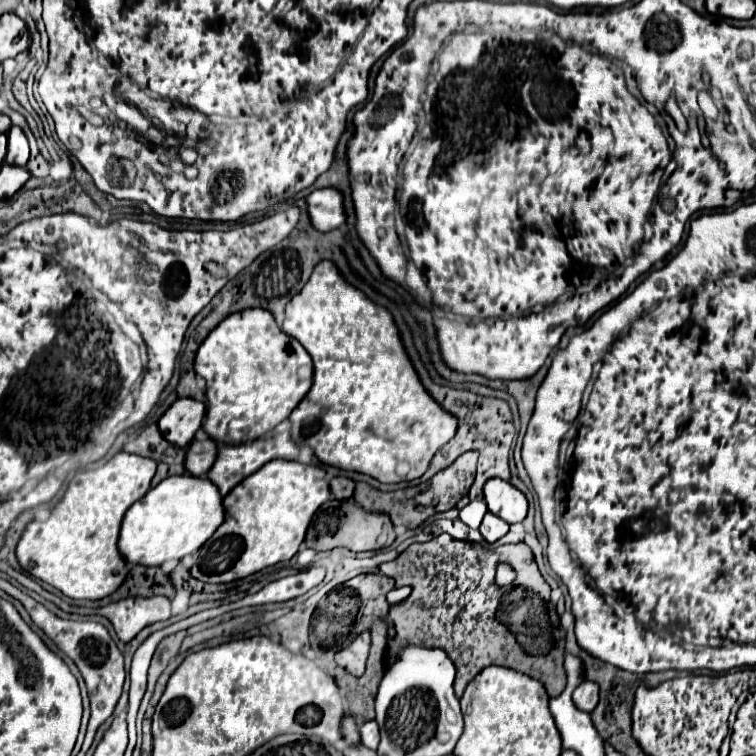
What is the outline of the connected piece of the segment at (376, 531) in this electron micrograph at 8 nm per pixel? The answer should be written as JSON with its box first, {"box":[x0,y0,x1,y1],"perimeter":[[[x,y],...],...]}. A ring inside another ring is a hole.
{"box":[305,498,395,552],"perimeter":[[[329,498],[313,516],[305,544],[315,550],[331,550],[337,546],[345,546],[353,552],[367,552],[367,550],[379,550],[385,546],[391,546],[395,540],[395,528],[391,524],[391,518],[387,514],[379,512],[363,512],[359,504],[355,504],[355,498],[347,500],[335,500]]]}

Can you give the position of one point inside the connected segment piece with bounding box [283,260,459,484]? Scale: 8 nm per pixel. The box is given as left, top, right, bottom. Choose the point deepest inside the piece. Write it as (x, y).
(367, 411)

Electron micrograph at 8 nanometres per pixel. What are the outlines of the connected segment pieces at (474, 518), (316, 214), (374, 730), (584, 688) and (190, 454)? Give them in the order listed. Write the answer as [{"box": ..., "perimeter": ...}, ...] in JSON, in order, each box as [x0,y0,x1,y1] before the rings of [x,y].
[{"box":[459,500,487,528],"perimeter":[[[473,500],[469,502],[461,512],[459,518],[469,526],[469,528],[479,528],[483,516],[487,514],[487,504],[483,500]]]},{"box":[307,188,347,232],"perimeter":[[[337,188],[313,190],[307,196],[309,216],[317,230],[329,232],[347,222],[347,212],[343,210],[343,192]]]},{"box":[359,720,379,750],"perimeter":[[[367,720],[365,724],[359,726],[359,734],[361,734],[361,744],[371,748],[371,750],[377,750],[377,744],[379,744],[379,728],[377,728],[377,722],[375,720]]]},{"box":[573,680,599,712],"perimeter":[[[583,680],[577,686],[577,690],[573,692],[573,700],[575,700],[577,708],[591,712],[591,708],[595,708],[595,704],[599,702],[599,688],[595,688],[595,684],[591,684],[591,680]]]},{"box":[185,438,217,476],"perimeter":[[[207,438],[207,440],[193,440],[187,448],[185,456],[185,468],[193,476],[205,476],[211,466],[217,460],[217,442]]]}]

